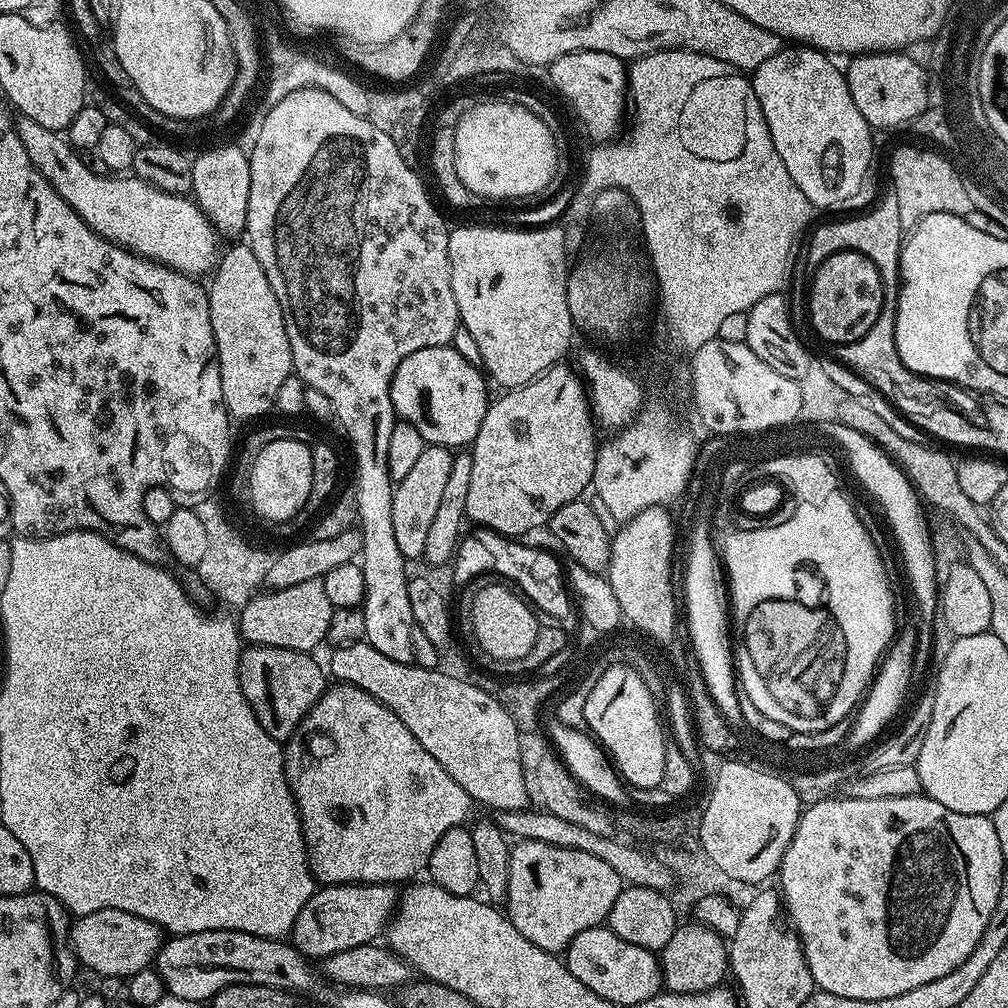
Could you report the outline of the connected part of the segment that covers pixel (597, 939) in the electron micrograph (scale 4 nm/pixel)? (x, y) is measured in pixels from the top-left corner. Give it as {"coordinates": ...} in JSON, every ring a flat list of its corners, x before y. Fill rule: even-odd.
{"coordinates":[[607,926,582,930,582,934,573,938,566,949,566,963,570,974,574,974,582,986,618,1006,635,1006,660,995,662,991,657,953,622,942,622,938,618,938,618,934,611,932]]}

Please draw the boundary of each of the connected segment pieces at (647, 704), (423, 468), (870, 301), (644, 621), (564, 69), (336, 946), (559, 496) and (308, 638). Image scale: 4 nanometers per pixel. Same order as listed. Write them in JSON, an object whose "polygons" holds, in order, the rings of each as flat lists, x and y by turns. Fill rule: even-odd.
{"polygons":[[[626,663,614,664,602,674,590,695,588,720,592,720,592,728,608,740,608,748,612,748,616,760,624,764,624,772,628,772,636,784,660,784,662,762,666,762,666,728,661,717,660,720,656,717,657,697,643,678]],[[437,444,427,445,410,474,406,474,406,478,402,478,395,485,390,519,394,521,394,538,405,561,419,561,423,557,426,550,426,534,438,515,438,506,442,506,442,494,446,494,446,481,450,479,452,458,453,453,449,449]],[[838,251,815,265,813,272,808,314,817,336,836,348,862,338,883,311,884,284,877,267,861,252]],[[664,506,648,508,632,520,621,523,612,536,612,556,606,569,623,619,656,640,668,640,675,634,678,616,670,586,672,550,678,532,673,514,671,516,667,511,669,509]],[[575,52,562,54,562,58,552,63,550,72,557,90,572,103,577,118,584,123,593,141,611,141,625,127,626,105,629,103,625,61,605,52]],[[391,884,323,885,297,909,290,943,309,960,323,960,353,946,373,943,385,931,397,903,398,890]],[[557,366,548,368,540,376,535,376,528,384,523,384,520,388,513,388,505,391,504,396,500,396,491,401,486,410,486,418,482,418,482,427,478,430,476,439,470,445,472,461,474,462,474,470,470,474,470,494,466,494,466,506,464,507,467,519,473,525,483,526,492,529,493,532,501,532,503,536,513,538,524,538,527,532,532,532,535,528,540,528,549,523,552,515,562,506,566,506,566,502,571,500,579,500,588,492,592,483,592,475,595,472,595,458,598,449,598,439,596,440,596,432,598,433,598,425,592,418,592,406,588,403,588,389,585,381,571,367]],[[323,579,298,582,298,586,264,590,252,596,249,603,239,609,238,627,249,645,312,652,327,641,333,611]]]}

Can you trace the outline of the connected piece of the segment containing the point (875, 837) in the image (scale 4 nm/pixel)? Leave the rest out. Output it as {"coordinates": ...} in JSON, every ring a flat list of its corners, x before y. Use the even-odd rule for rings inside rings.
{"coordinates":[[923,794,906,798,836,799,827,798,817,804,809,804,801,811,794,838,790,838,790,846,786,846,786,854,778,873,778,888,782,893,786,916,796,935,800,937,813,985,821,992,838,994,838,998,898,998,898,994,906,994,906,990,926,986,926,982,934,982,934,978,942,978,962,966,962,962,970,958,974,946,978,946,978,938,982,938,990,922,990,914,994,914,994,906,998,906,1002,874,1006,870,1006,861,998,844,991,815,958,814,954,810,946,810,946,806]]}

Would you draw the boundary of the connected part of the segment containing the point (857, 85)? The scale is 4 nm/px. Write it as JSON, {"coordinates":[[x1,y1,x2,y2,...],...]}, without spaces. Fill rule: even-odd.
{"coordinates":[[904,50,894,52,865,52,851,57,846,67,850,98,873,130,911,125,928,109,928,75,915,55]]}

